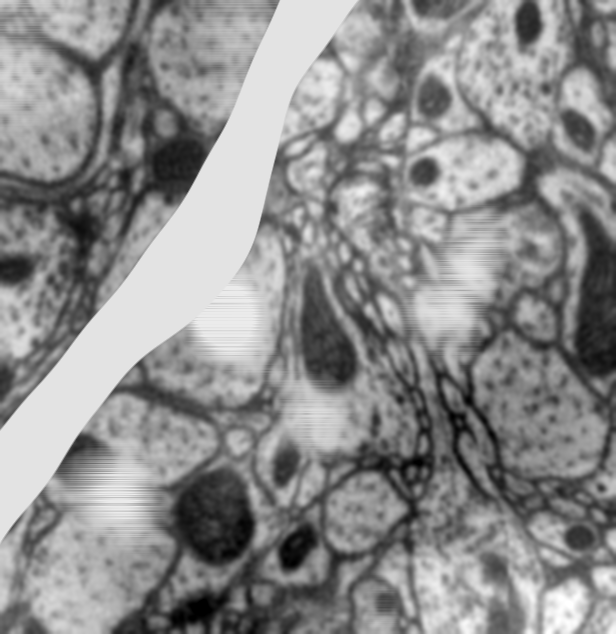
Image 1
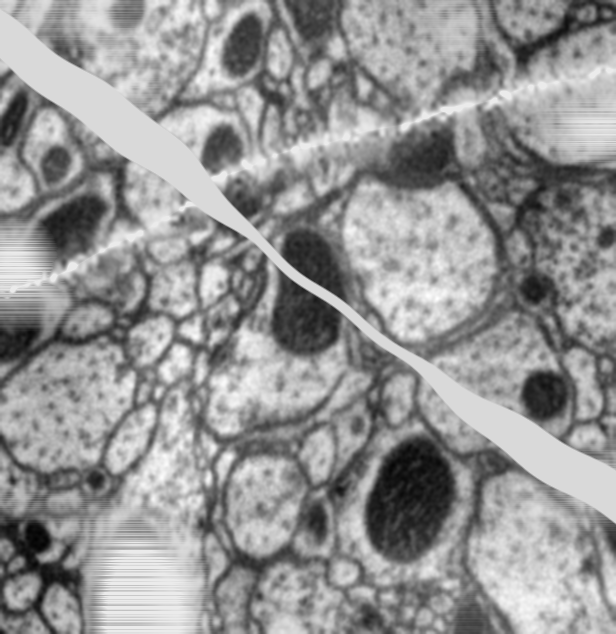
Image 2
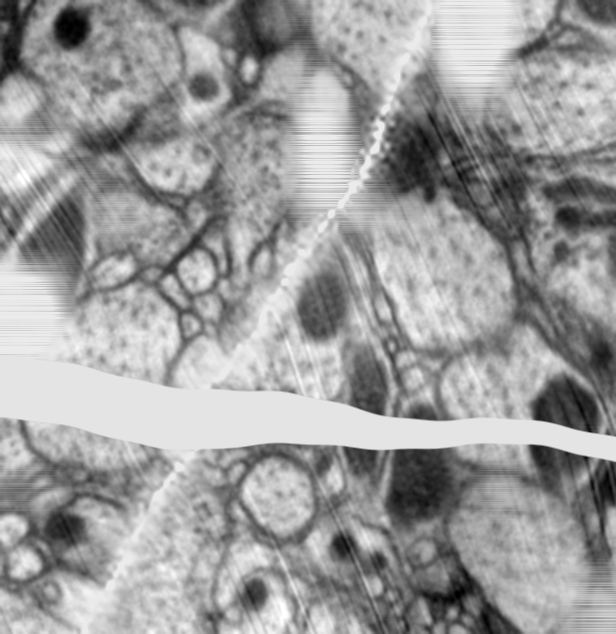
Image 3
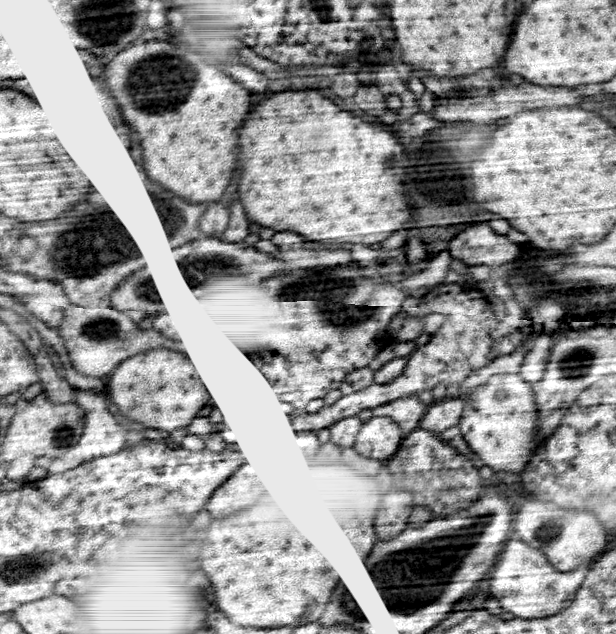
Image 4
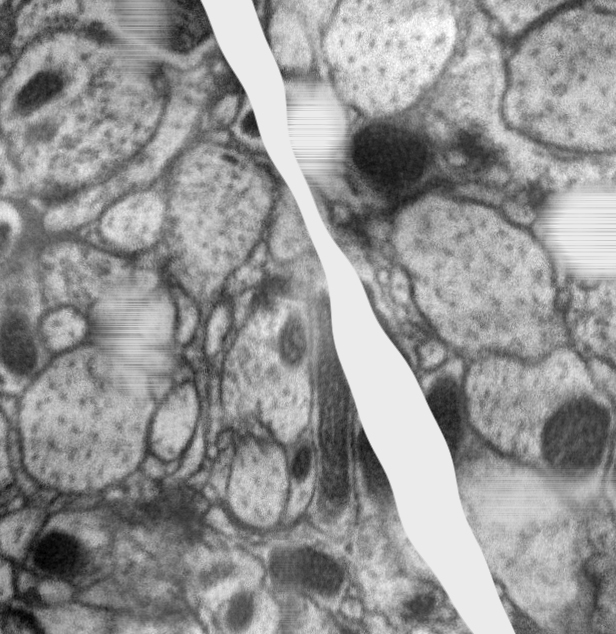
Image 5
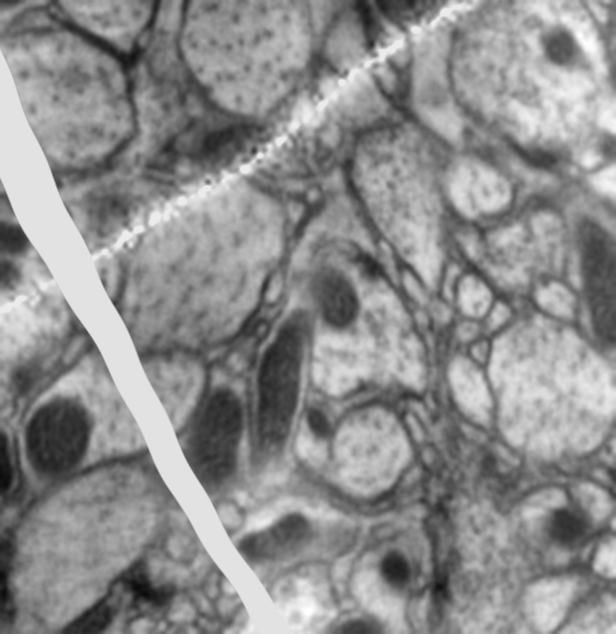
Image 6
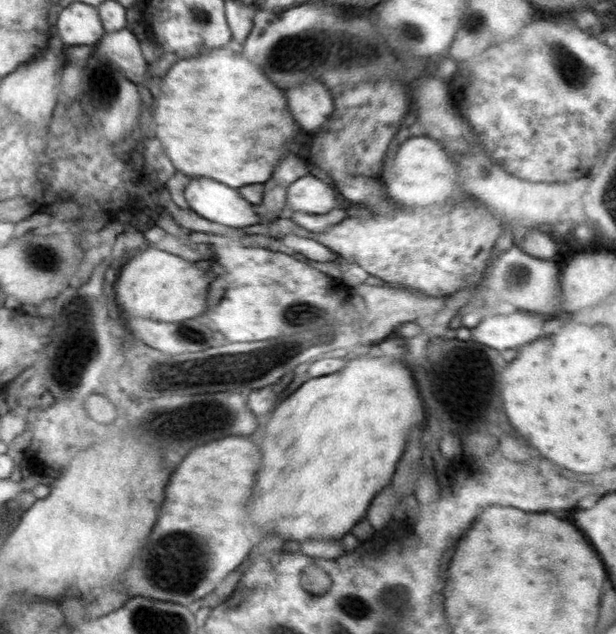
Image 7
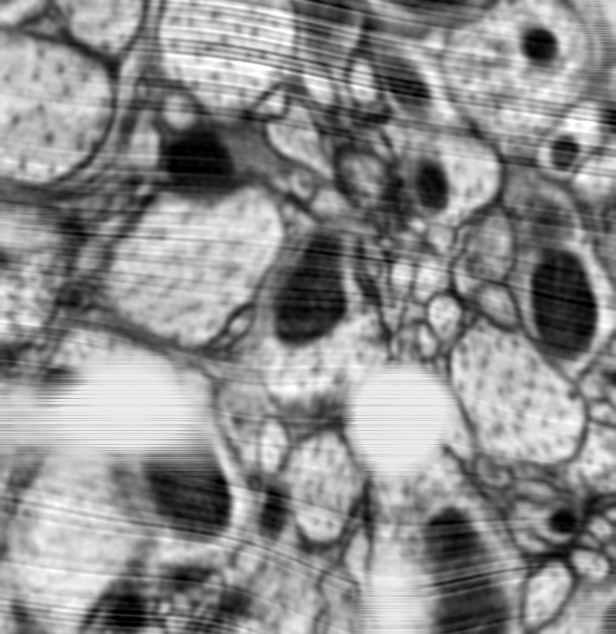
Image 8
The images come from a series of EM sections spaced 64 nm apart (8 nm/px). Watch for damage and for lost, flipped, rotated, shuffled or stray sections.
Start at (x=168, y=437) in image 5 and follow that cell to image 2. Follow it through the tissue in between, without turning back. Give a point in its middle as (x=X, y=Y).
(x=128, y=442)

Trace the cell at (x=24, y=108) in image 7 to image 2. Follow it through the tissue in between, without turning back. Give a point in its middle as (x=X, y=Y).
(x=59, y=609)

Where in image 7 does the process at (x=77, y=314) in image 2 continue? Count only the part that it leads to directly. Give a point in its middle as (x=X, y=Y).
(x=312, y=103)

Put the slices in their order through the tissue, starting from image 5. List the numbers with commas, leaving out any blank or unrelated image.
5, 7, 6, 3, 4, 1, 8, 2

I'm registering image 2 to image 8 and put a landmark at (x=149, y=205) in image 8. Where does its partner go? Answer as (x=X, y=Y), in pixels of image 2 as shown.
(x=461, y=194)

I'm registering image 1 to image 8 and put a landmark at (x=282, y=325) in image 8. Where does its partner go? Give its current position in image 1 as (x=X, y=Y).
(x=310, y=374)

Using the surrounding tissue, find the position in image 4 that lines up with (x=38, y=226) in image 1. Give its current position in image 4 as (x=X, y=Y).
(x=360, y=10)

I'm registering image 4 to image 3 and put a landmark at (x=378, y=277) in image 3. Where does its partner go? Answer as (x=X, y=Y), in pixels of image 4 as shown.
(x=326, y=241)

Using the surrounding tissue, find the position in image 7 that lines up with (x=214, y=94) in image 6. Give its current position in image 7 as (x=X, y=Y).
(x=525, y=430)

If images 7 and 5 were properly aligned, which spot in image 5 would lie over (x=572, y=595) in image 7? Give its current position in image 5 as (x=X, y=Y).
(x=595, y=37)

